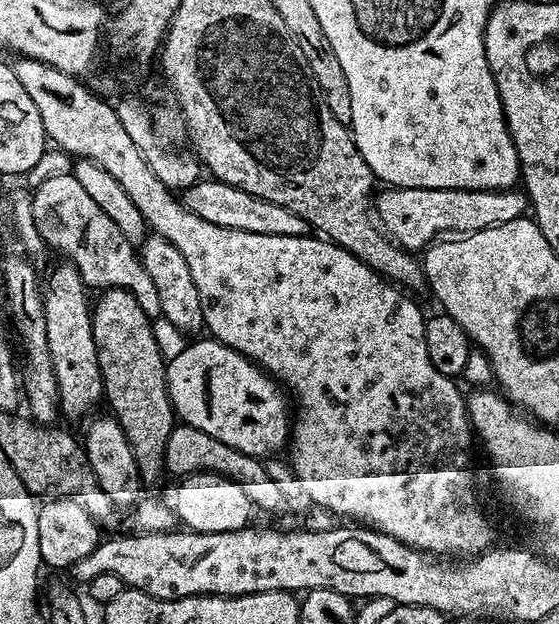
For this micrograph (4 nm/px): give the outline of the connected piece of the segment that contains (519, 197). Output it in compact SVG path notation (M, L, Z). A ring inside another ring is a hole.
M388 187L383 191L385 193L375 194L374 216L380 228L397 245L409 251L423 251L445 235L467 235L490 227L502 227L502 223L525 216L530 209L528 194L516 187L503 191Z

